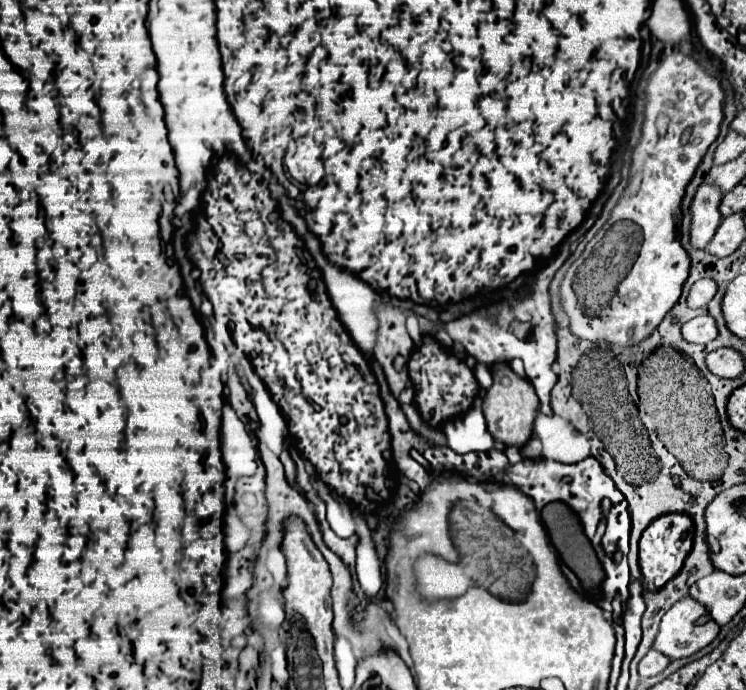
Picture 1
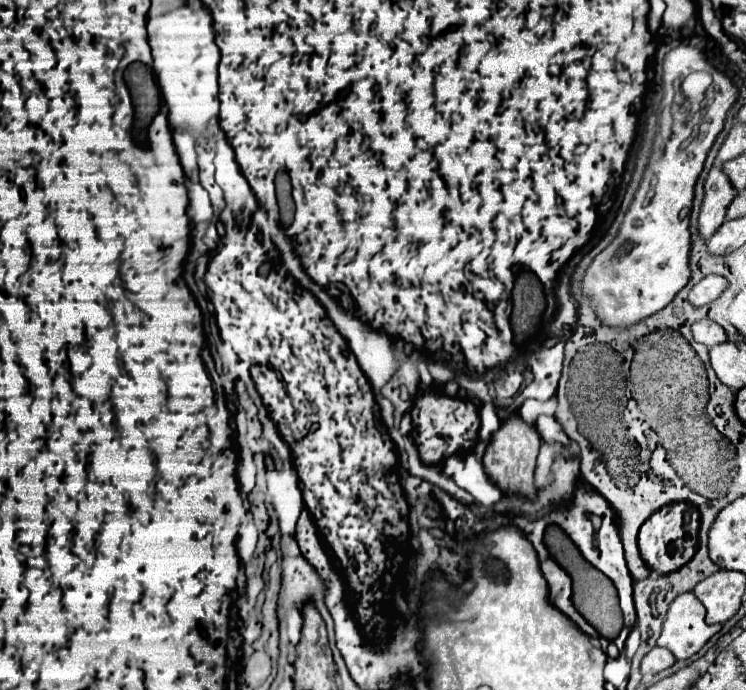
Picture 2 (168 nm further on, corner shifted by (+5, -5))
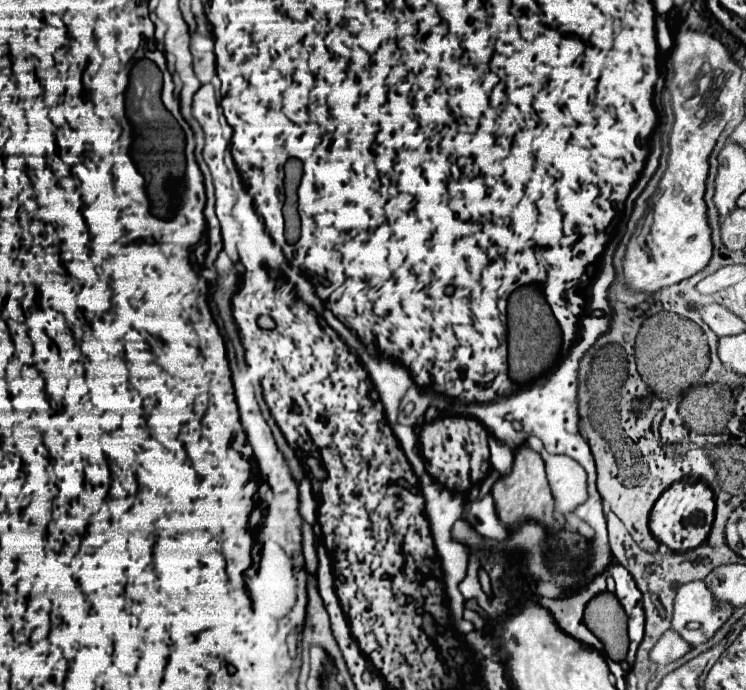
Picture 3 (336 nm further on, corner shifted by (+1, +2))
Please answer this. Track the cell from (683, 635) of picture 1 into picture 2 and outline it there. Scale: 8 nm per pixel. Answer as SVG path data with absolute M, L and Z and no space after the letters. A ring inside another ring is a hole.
M694 593L678 595L668 609L658 645L668 647L676 659L692 657L708 643L714 633L722 629L720 623L706 625L704 615L704 605Z

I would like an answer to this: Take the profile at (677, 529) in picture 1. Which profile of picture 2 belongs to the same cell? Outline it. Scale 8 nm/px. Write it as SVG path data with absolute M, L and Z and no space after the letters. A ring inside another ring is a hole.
M684 501L664 505L640 527L638 547L640 547L642 559L648 563L648 567L652 567L662 575L678 571L694 557L698 547L698 531L700 531L700 511L696 505L684 503Z

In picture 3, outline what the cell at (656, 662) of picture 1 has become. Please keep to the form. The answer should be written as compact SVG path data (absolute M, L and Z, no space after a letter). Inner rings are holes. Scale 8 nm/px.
M666 630L662 634L662 638L656 642L656 646L650 650L650 660L658 666L666 666L666 664L682 658L688 650L690 650L690 646L674 630Z

